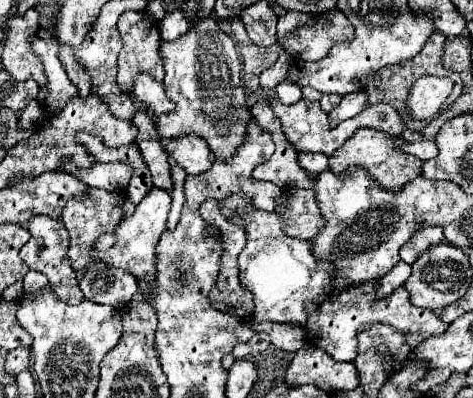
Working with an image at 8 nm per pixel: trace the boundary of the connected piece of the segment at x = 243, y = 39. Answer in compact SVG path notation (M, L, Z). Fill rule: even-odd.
M238 18L232 20L232 32L234 32L234 42L244 66L244 86L250 92L256 92L260 88L258 84L260 72L274 66L276 58L282 52L282 46L278 42L269 47L256 46L254 42L250 42L248 34L244 32L244 22Z

